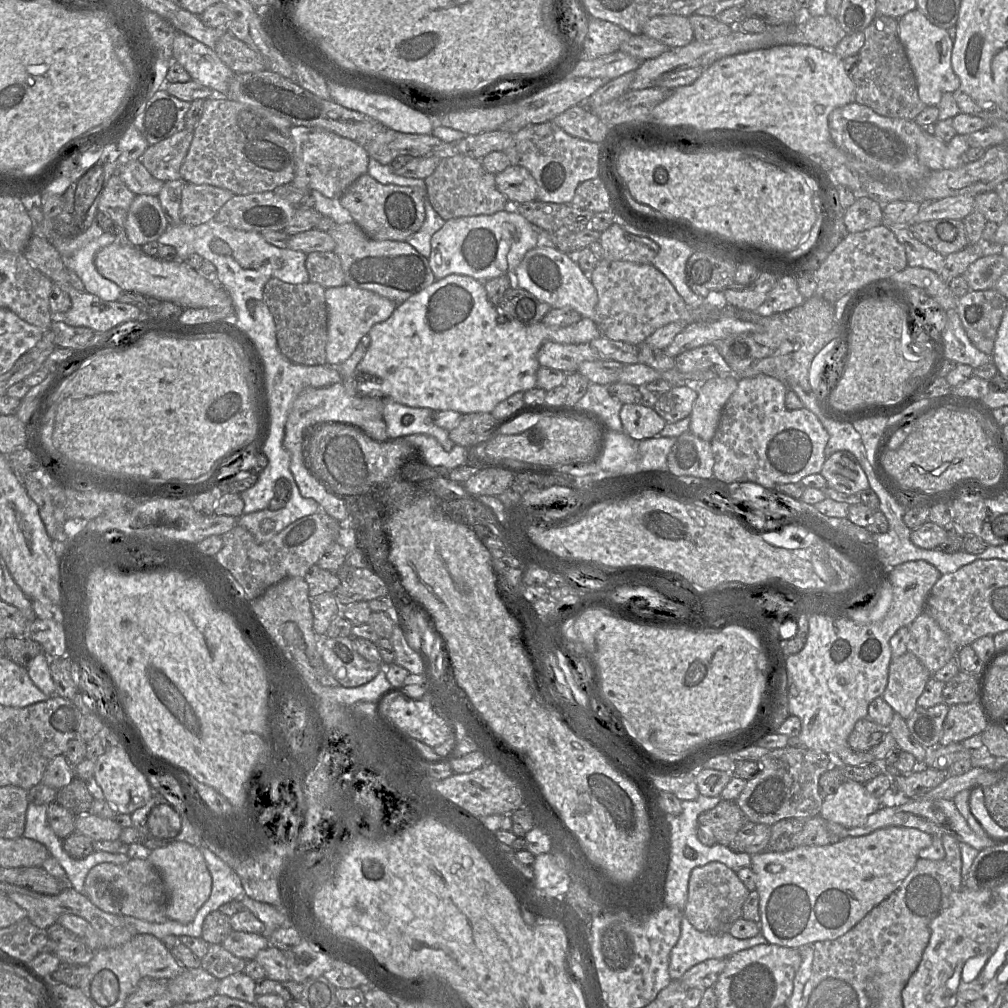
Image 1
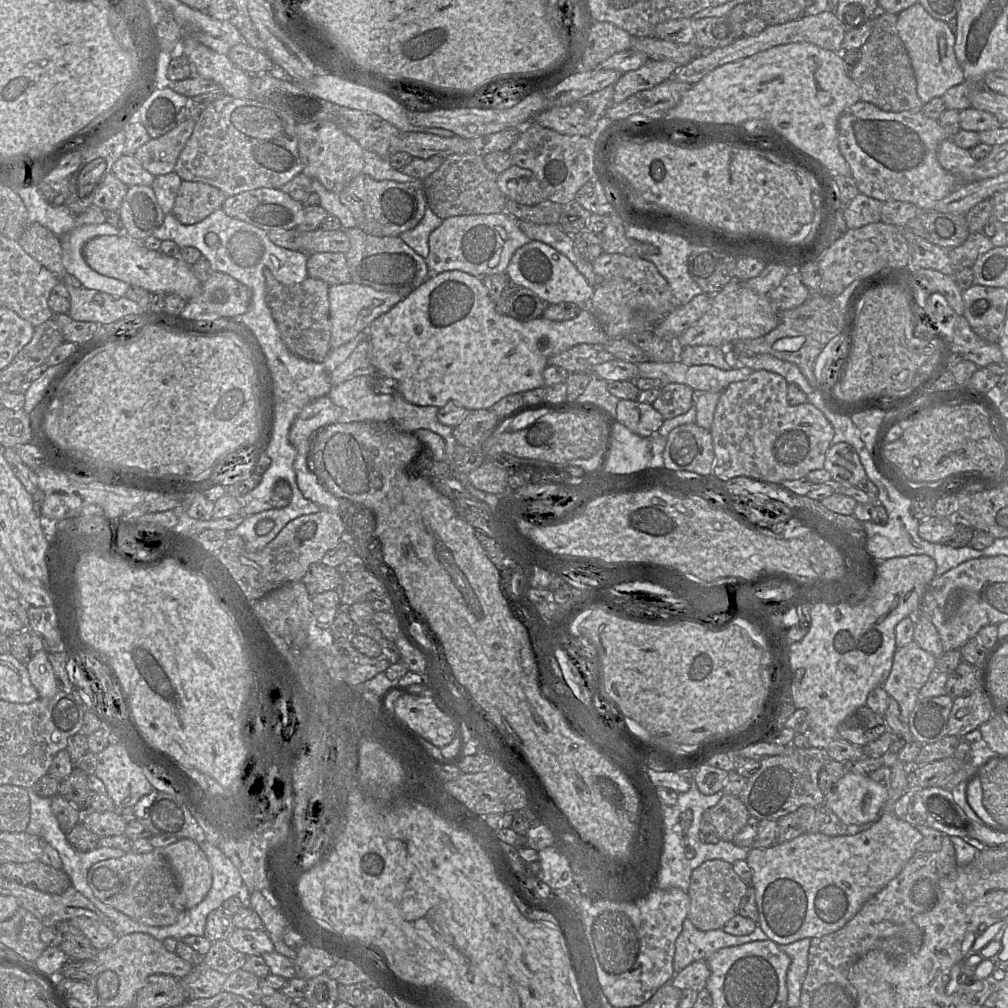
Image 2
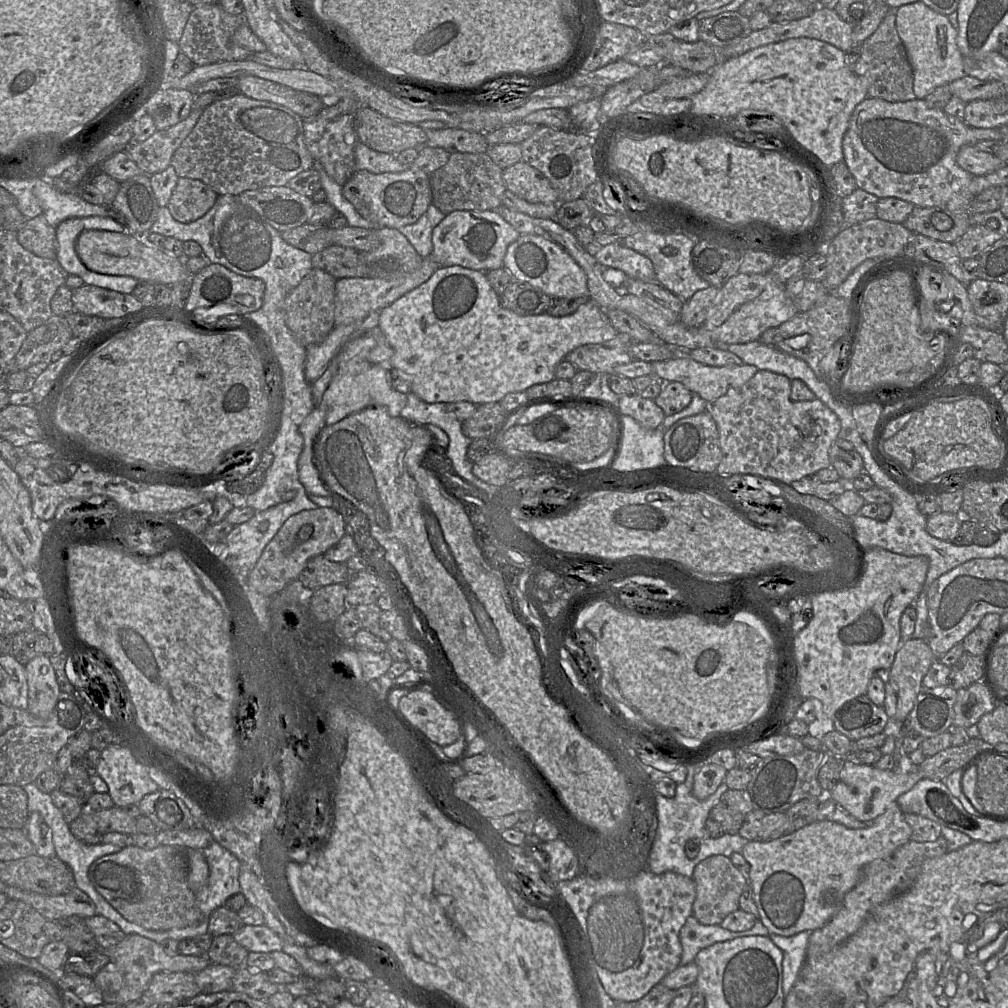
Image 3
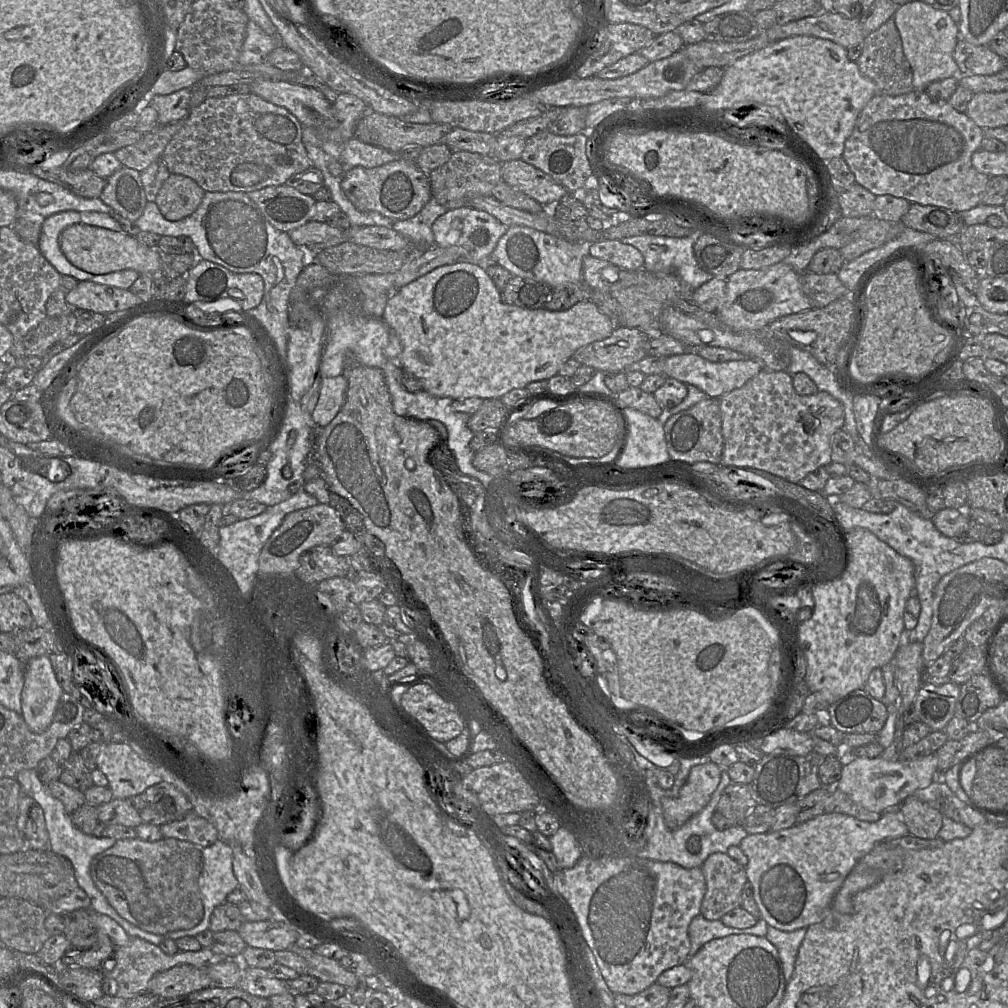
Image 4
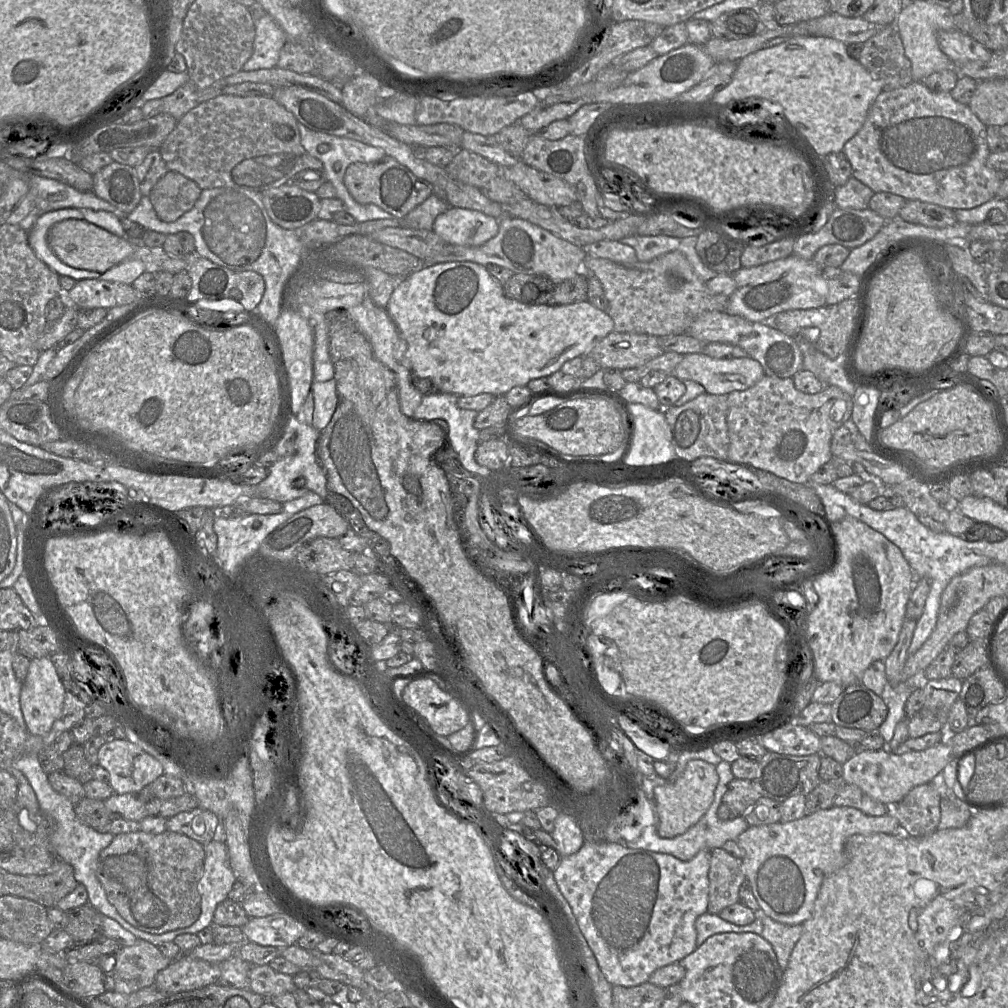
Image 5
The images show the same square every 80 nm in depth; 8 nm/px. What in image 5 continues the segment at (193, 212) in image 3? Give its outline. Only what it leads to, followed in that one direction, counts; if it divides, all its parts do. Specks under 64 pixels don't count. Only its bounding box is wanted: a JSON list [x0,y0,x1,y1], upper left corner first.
[149,171,201,222]

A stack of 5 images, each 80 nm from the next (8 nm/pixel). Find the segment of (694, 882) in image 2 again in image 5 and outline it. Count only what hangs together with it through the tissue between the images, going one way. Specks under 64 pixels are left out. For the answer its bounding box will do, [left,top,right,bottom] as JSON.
[708,848,745,915]

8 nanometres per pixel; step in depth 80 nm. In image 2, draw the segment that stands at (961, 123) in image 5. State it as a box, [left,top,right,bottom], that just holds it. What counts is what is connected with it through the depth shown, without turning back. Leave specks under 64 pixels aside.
[837,100,961,210]

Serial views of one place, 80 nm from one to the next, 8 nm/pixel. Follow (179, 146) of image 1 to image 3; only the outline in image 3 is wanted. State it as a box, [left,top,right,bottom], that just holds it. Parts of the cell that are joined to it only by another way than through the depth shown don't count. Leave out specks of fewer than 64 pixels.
[124,108,202,175]

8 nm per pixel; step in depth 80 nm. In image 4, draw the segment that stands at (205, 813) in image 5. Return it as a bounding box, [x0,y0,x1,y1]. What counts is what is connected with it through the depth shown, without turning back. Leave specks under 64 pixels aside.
[160,811,219,848]

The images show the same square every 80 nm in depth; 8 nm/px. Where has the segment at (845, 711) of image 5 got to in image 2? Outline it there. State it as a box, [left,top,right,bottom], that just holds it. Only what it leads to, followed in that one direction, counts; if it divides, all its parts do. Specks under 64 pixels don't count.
[838,705,890,746]

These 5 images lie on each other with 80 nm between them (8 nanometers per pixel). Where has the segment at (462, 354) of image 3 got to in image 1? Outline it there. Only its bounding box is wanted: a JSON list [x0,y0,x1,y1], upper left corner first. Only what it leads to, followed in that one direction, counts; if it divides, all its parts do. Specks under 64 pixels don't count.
[357,274,601,415]

